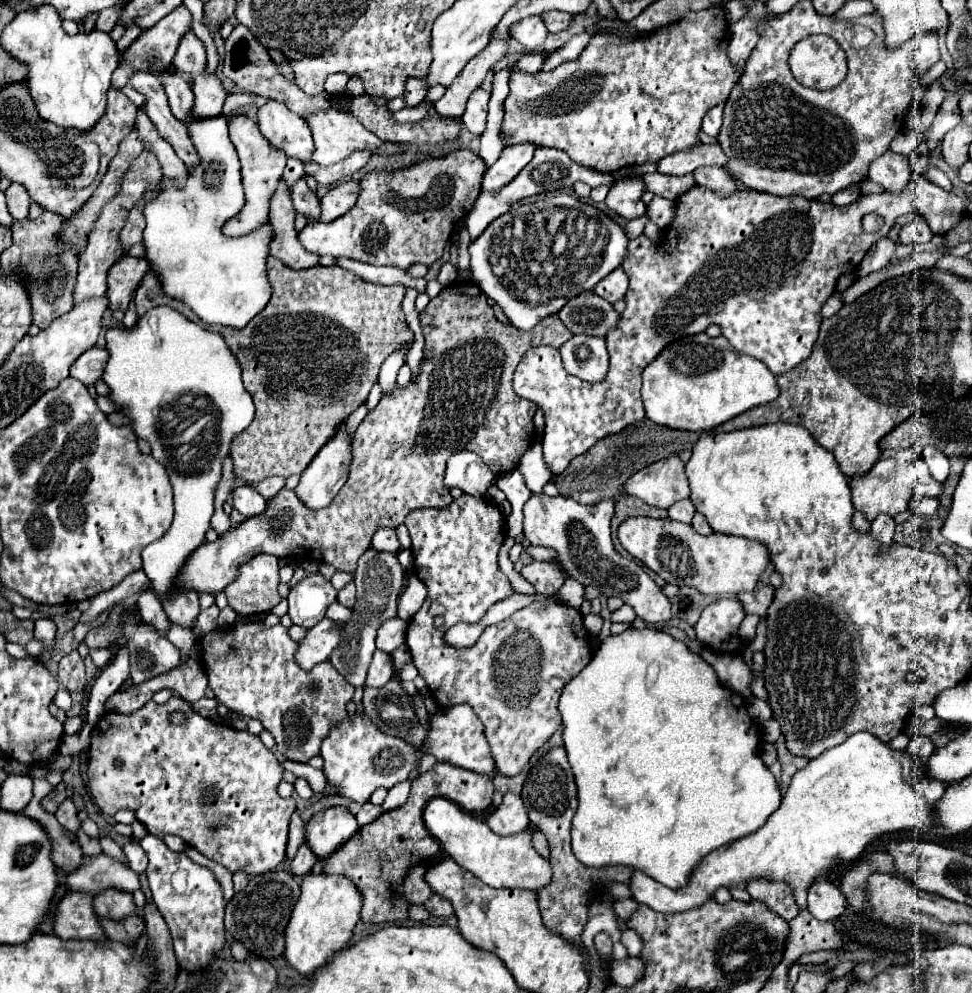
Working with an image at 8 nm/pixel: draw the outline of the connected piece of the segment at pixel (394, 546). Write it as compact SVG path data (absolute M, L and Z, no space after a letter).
M377 529L377 533L371 539L371 547L377 551L387 551L397 555L399 553L399 541L395 535L395 529Z

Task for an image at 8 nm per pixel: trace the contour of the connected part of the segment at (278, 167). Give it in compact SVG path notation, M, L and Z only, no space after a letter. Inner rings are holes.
M233 117L229 123L229 139L235 145L239 159L241 159L241 175L243 175L243 187L245 187L245 209L225 225L225 235L241 235L249 229L255 229L257 225L263 225L269 219L269 201L273 195L273 189L277 187L277 181L285 169L287 157L271 149L269 141L259 131L259 125L247 117Z

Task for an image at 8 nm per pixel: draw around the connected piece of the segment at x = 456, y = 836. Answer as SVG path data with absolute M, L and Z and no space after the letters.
M445 797L431 799L423 817L427 817L427 829L431 837L435 837L439 845L443 845L445 853L489 887L539 891L541 887L549 885L553 871L549 861L535 851L531 827L511 837L499 837L489 829L485 821L475 819L467 811L461 811L453 801Z

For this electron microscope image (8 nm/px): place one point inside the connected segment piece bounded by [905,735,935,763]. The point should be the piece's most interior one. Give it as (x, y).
(920, 746)

